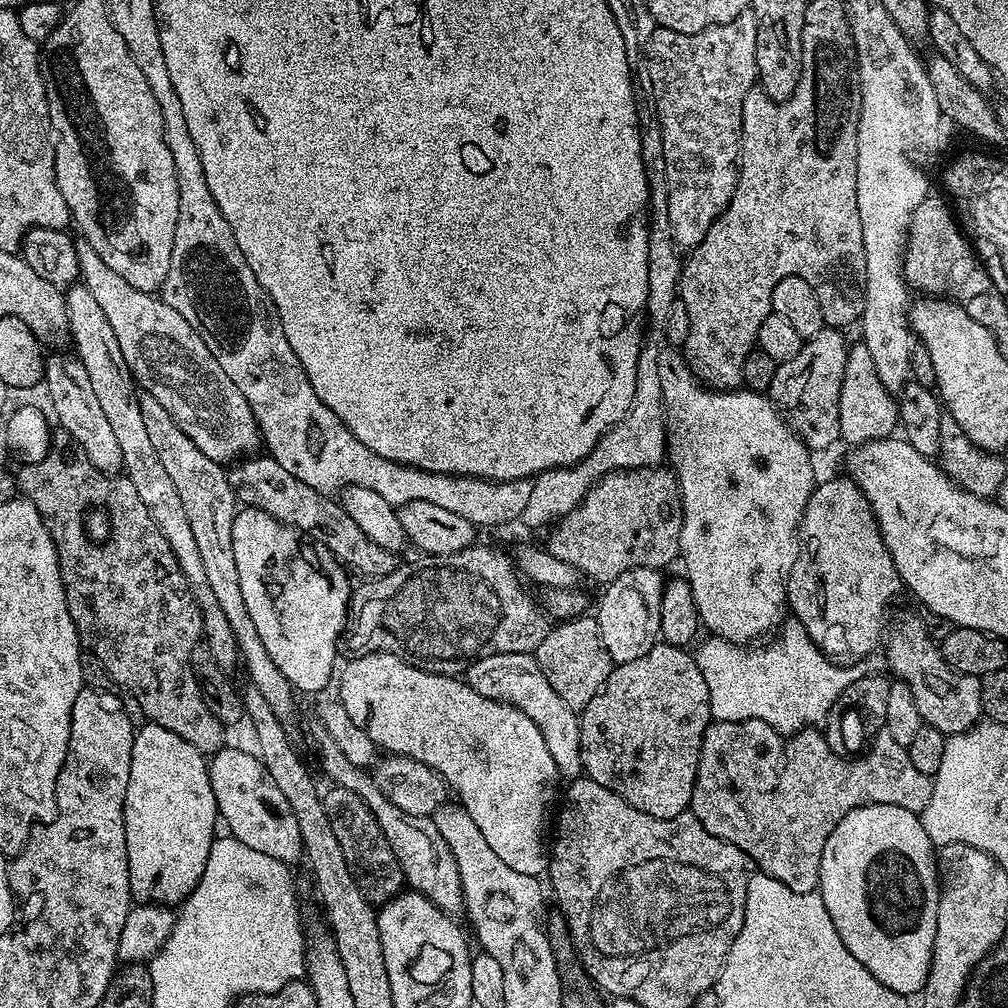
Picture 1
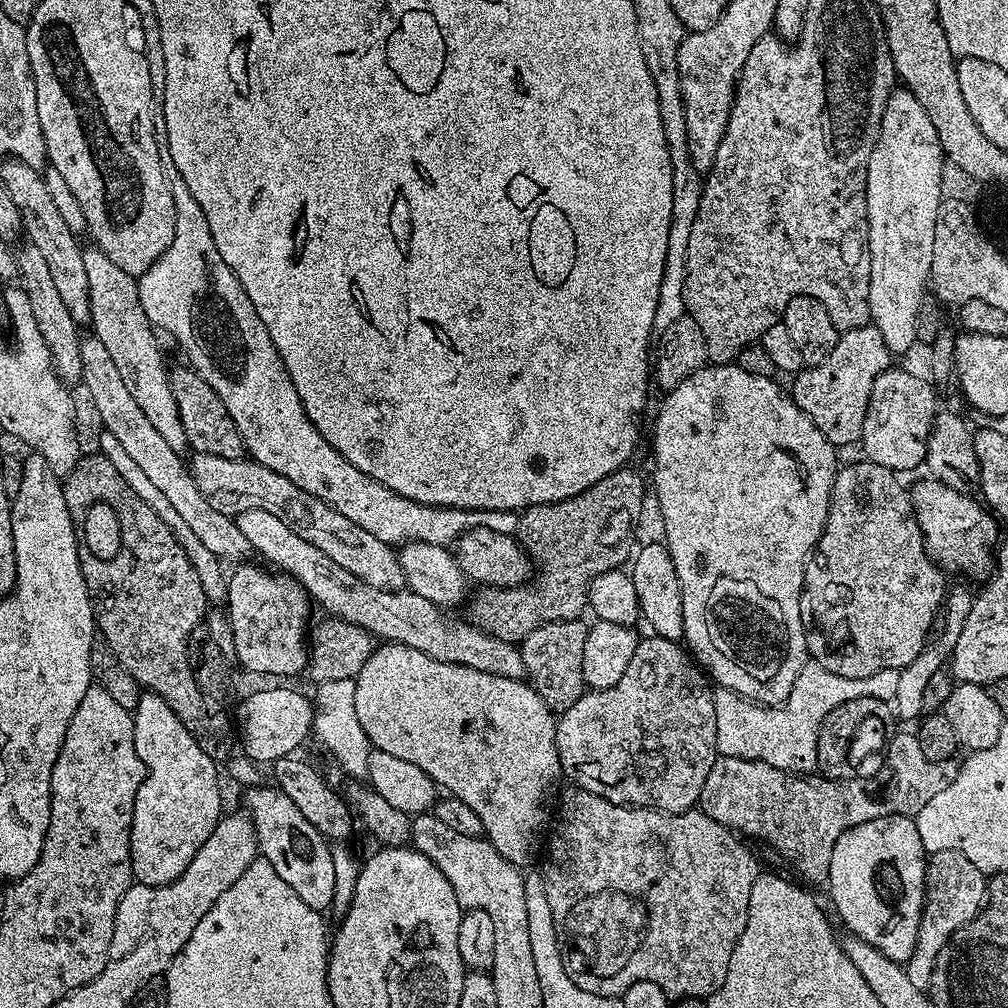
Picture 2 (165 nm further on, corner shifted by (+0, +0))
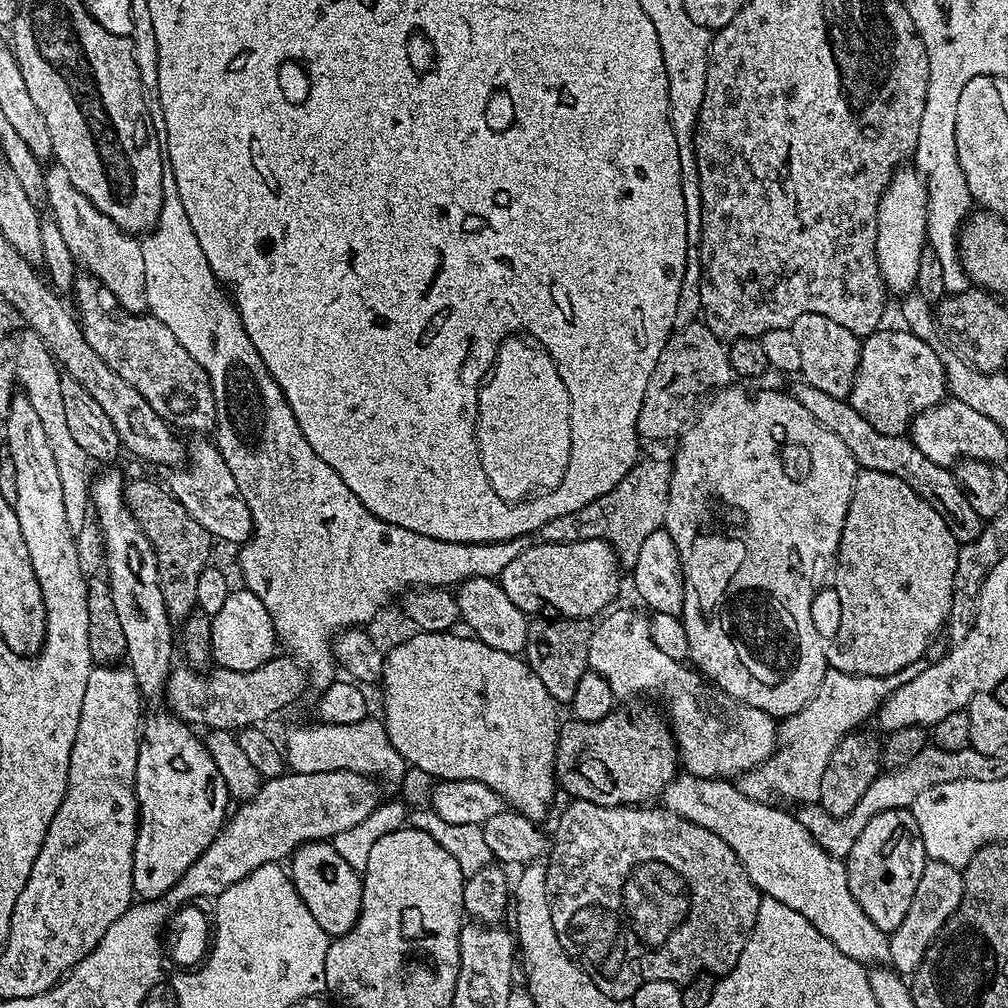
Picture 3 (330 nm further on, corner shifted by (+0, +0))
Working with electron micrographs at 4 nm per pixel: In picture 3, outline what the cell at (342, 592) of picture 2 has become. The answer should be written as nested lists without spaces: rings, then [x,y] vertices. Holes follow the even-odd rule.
[[[208,438],[193,440],[196,441],[186,452],[186,466],[173,471],[176,473],[166,480],[167,487],[176,500],[186,506],[190,518],[205,528],[209,536],[235,546],[243,545],[254,534],[246,498],[242,498],[242,490],[238,490],[238,482],[234,482],[234,474],[230,474],[230,466],[226,466],[215,443]]]

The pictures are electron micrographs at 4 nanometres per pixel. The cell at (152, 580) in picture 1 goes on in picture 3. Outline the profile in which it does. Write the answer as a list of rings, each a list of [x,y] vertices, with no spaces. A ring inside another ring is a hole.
[[[129,479],[124,486],[124,500],[156,552],[160,585],[169,617],[173,621],[182,622],[196,608],[198,574],[209,567],[208,555],[212,552],[214,540],[205,528],[190,518],[186,506],[182,506],[182,502],[178,502],[163,483],[160,484],[152,480]]]

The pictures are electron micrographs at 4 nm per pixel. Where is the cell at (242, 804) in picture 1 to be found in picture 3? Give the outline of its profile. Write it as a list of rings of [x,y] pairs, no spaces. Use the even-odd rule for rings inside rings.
[[[328,842],[302,845],[292,853],[291,864],[290,883],[298,890],[311,923],[313,920],[328,938],[344,936],[358,922],[364,889],[361,873],[350,866]]]

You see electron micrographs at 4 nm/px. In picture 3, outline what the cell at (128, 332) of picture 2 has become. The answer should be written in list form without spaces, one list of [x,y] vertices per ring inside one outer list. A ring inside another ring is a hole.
[[[52,162],[47,165],[44,174],[44,196],[46,201],[48,200],[49,210],[52,211],[49,212],[51,219],[55,220],[66,246],[70,246],[72,255],[77,261],[83,267],[85,264],[88,267],[85,269],[104,283],[106,290],[110,290],[110,294],[118,298],[118,302],[127,312],[143,313],[148,303],[146,302],[146,261],[142,258],[141,241],[133,233],[122,231],[114,221],[106,218],[106,214],[102,214],[102,210],[98,210],[98,206],[94,206],[94,202],[90,202],[90,198],[86,198],[86,194],[82,194],[82,190],[78,190],[74,182],[70,182],[70,174],[66,174],[66,170],[62,170],[60,164]]]

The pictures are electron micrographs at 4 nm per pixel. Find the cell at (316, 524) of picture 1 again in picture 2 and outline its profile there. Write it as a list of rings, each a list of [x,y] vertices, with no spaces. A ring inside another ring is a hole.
[[[173,367],[170,372],[172,393],[178,402],[189,445],[198,452],[218,454],[218,458],[241,459],[246,449],[242,434],[238,434],[238,426],[234,426],[234,418],[230,418],[222,398],[218,398],[216,391],[204,381],[203,375],[195,367],[192,368]]]

